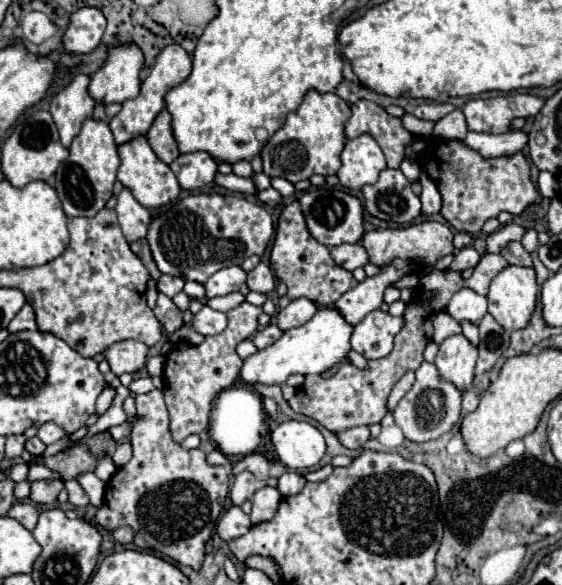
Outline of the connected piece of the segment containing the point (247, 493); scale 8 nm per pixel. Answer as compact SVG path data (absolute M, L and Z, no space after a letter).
M243 471L243 473L235 475L233 487L231 487L231 501L233 501L233 505L243 505L245 501L249 501L253 497L255 491L257 491L255 477L249 471Z

